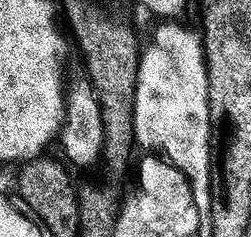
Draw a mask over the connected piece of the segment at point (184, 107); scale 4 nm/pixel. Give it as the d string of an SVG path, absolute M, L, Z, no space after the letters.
M163 21L159 25L151 48L142 52L139 61L139 80L135 90L135 142L139 147L143 146L147 153L158 153L171 166L176 167L190 183L199 212L207 213L211 209L213 182L213 120L205 39L198 30L190 31L182 27L179 21Z

